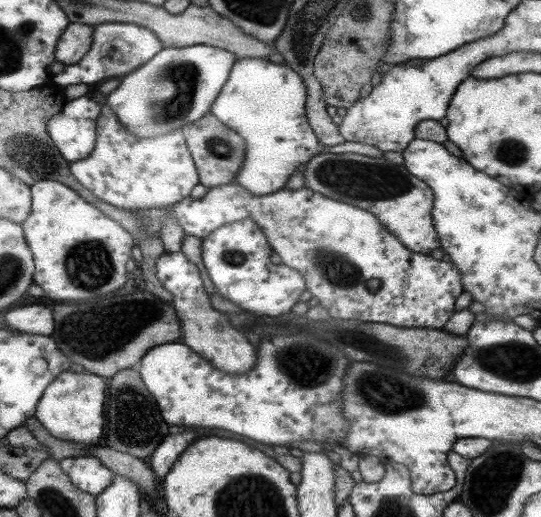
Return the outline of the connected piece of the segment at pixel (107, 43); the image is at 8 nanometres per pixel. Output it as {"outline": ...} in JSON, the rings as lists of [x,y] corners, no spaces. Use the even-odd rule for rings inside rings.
{"outline":[[[104,22],[92,27],[95,34],[89,52],[77,64],[67,65],[61,73],[53,74],[51,84],[63,89],[71,84],[95,84],[113,76],[127,76],[149,62],[163,48],[157,35],[141,25]]]}

